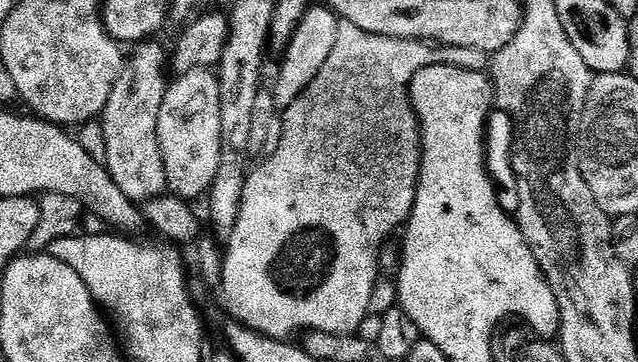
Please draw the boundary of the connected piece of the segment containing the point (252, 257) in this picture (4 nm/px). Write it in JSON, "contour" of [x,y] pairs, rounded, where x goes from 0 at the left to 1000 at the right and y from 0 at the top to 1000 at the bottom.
{"contour":[[[534,55],[531,99],[525,133],[519,144],[505,193],[494,210],[489,232],[461,276],[453,301],[445,307],[442,343],[442,387],[428,428],[414,439],[384,494],[378,580],[365,646],[356,660],[350,691],[345,798],[353,801],[353,834],[359,843],[364,876],[379,901],[390,903],[403,923],[415,923],[420,934],[453,939],[473,917],[505,912],[514,923],[558,925],[566,887],[582,865],[578,843],[585,834],[585,787],[594,760],[596,702],[599,682],[611,666],[616,644],[627,638],[639,616],[641,588],[647,583],[654,517],[660,500],[660,345],[654,337],[654,312],[641,273],[641,235],[658,193],[671,182],[726,182],[746,188],[755,199],[770,182],[770,152],[751,144],[751,133],[713,133],[701,127],[680,133],[665,116],[639,116],[636,105],[608,105],[588,99],[582,88],[569,88],[569,77],[556,77],[556,66]]]}

